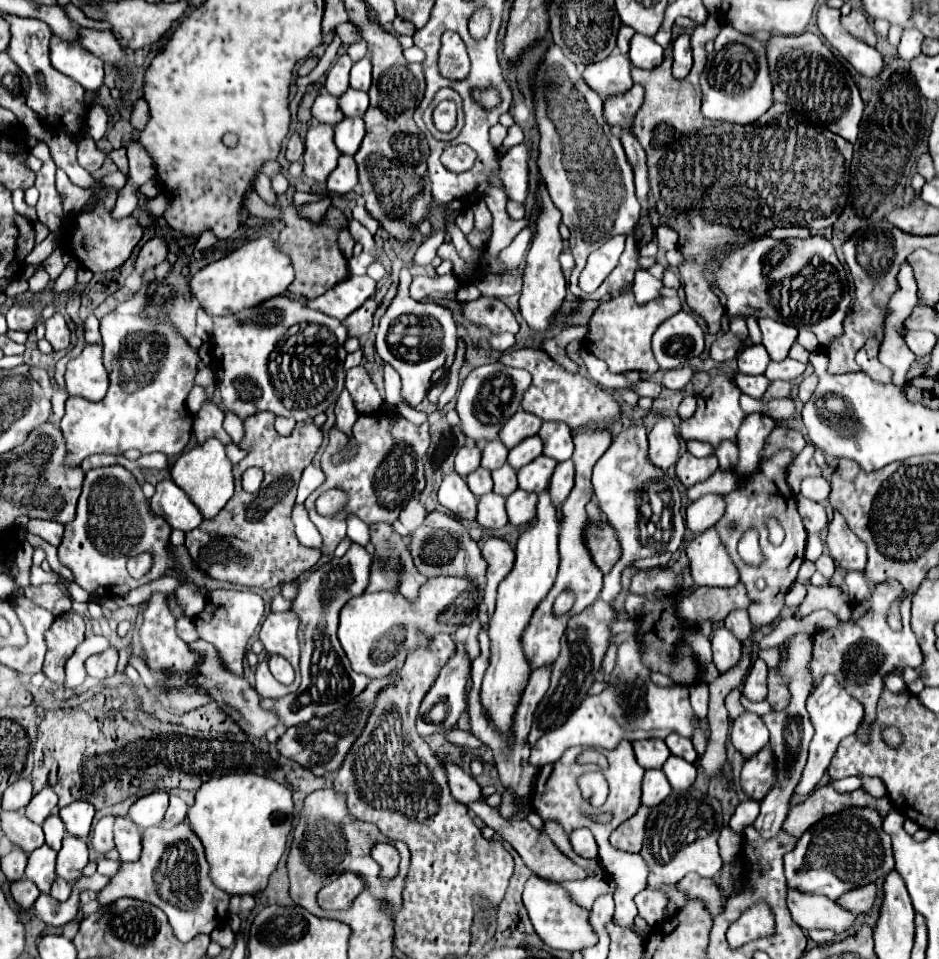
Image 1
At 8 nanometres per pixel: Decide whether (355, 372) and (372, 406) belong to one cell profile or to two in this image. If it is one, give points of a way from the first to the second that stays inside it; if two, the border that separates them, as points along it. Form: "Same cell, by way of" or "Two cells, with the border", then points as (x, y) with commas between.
Same cell, by way of (368, 391)

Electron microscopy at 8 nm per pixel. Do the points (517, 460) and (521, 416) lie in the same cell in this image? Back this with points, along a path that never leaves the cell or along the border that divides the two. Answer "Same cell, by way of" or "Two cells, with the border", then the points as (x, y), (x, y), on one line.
Two cells, with the border (509, 450), (513, 449), (516, 445), (518, 445), (518, 443), (524, 441), (524, 439), (527, 439), (528, 437), (533, 437), (534, 435), (538, 434)

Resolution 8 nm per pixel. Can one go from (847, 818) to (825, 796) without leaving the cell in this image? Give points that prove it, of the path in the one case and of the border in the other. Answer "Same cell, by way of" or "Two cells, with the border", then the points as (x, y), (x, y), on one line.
Two cells, with the border (799, 838), (820, 819), (840, 812), (842, 809), (872, 806), (885, 816)

